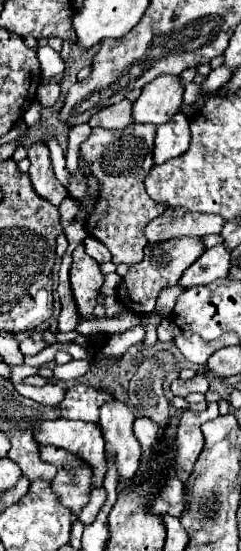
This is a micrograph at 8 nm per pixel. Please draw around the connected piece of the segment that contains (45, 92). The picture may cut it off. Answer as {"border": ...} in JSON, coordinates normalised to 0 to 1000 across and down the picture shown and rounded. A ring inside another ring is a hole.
{"border":[[[220,151],[212,154],[178,154],[154,165],[154,180],[178,194],[220,194],[237,187],[245,172],[253,172],[253,162],[245,162],[245,154],[220,154]]]}

